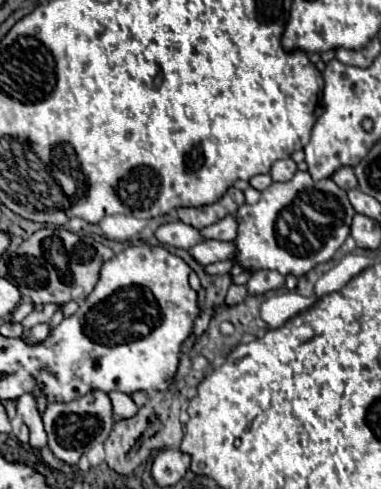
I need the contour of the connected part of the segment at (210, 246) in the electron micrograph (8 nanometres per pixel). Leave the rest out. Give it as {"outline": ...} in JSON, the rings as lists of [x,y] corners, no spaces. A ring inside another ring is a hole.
{"outline":[[[203,240],[197,246],[191,246],[187,250],[195,262],[201,266],[213,264],[219,260],[233,260],[235,254],[235,244],[233,242],[219,242],[219,240]]]}

